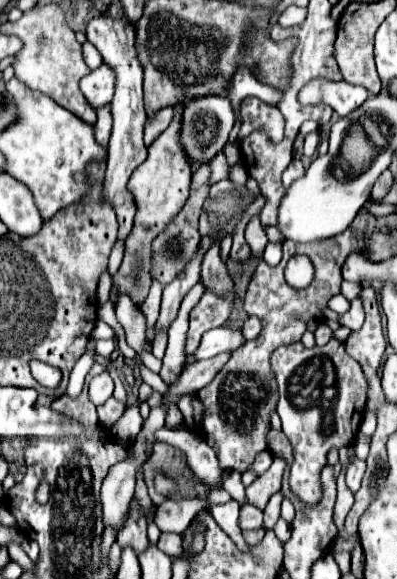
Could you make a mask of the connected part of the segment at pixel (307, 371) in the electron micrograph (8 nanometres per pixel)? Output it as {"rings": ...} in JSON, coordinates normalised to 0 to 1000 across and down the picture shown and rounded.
{"rings":[[[831,585],[831,592],[821,592],[816,599],[791,599],[791,603],[771,603],[761,592],[710,596],[685,610],[680,630],[685,630],[690,651],[700,658],[700,679],[705,679],[695,710],[710,724],[710,744],[725,755],[736,779],[741,779],[725,838],[730,838],[730,848],[761,869],[796,872],[811,862],[806,817],[821,803],[821,786],[836,772],[856,775],[856,772],[877,772],[892,765],[912,717],[917,717],[917,703],[922,703],[922,668],[927,665],[922,665],[912,634],[902,630],[897,620],[887,620],[872,610],[866,592],[856,592],[851,585]]]}

